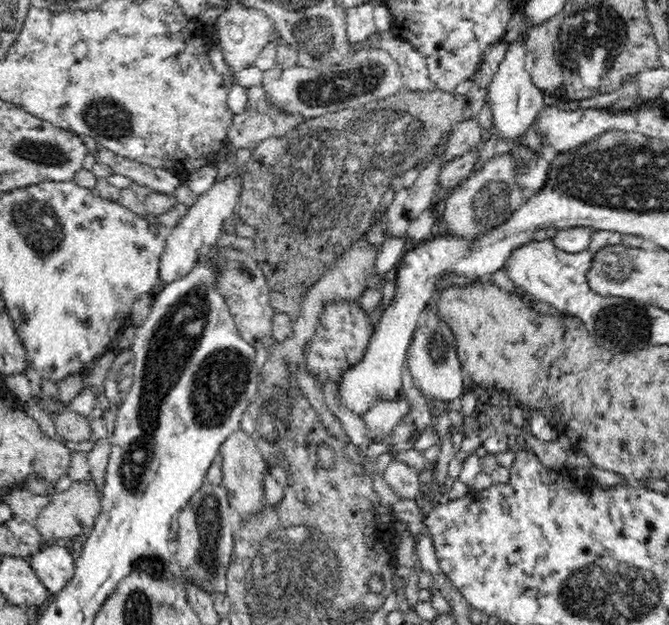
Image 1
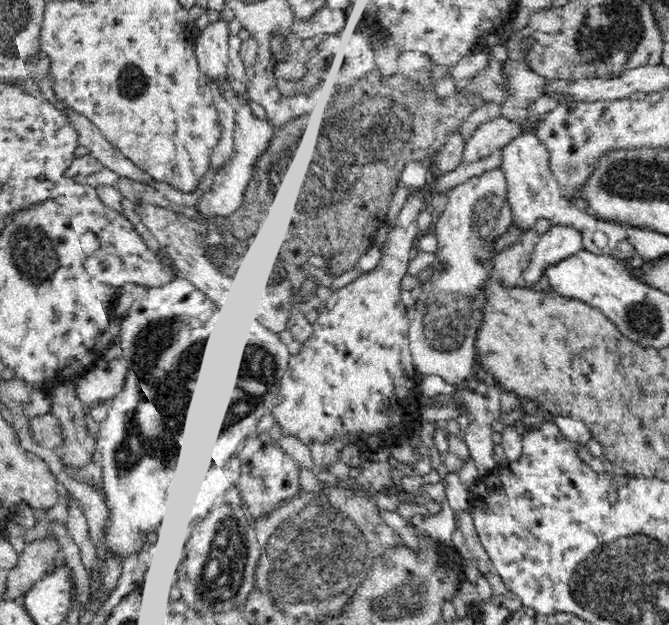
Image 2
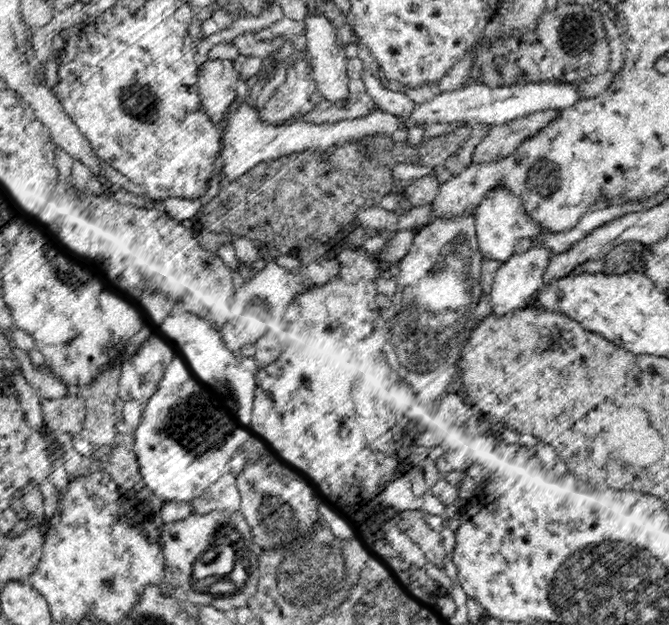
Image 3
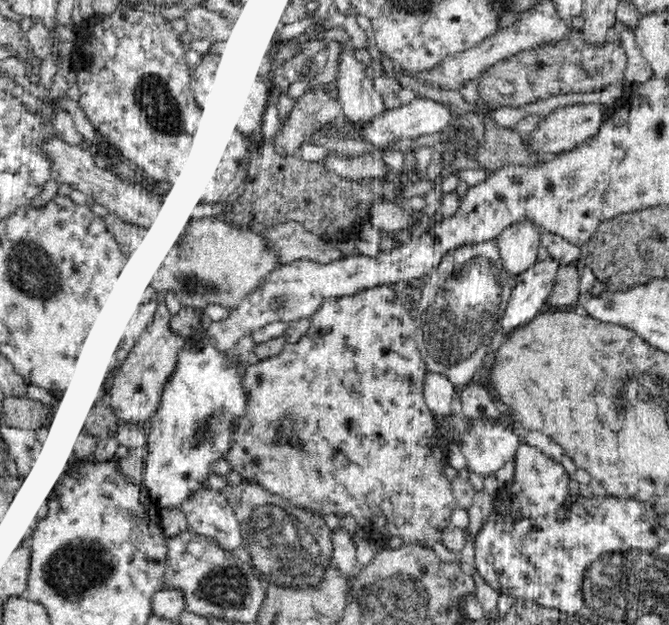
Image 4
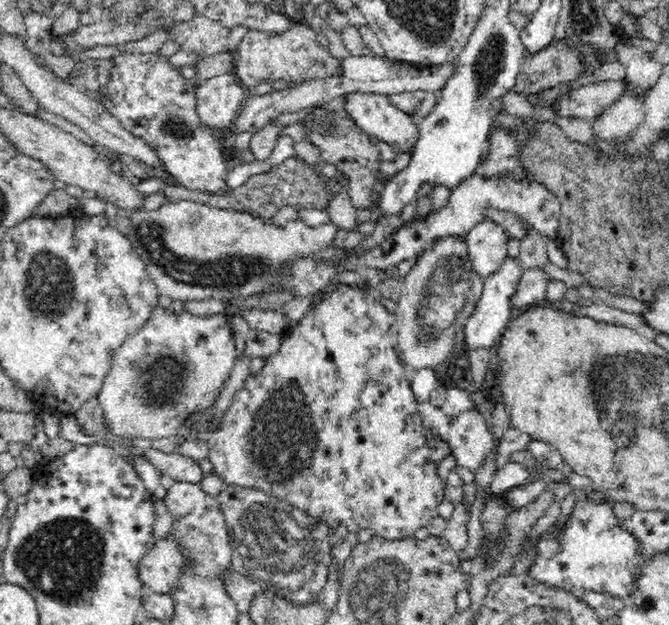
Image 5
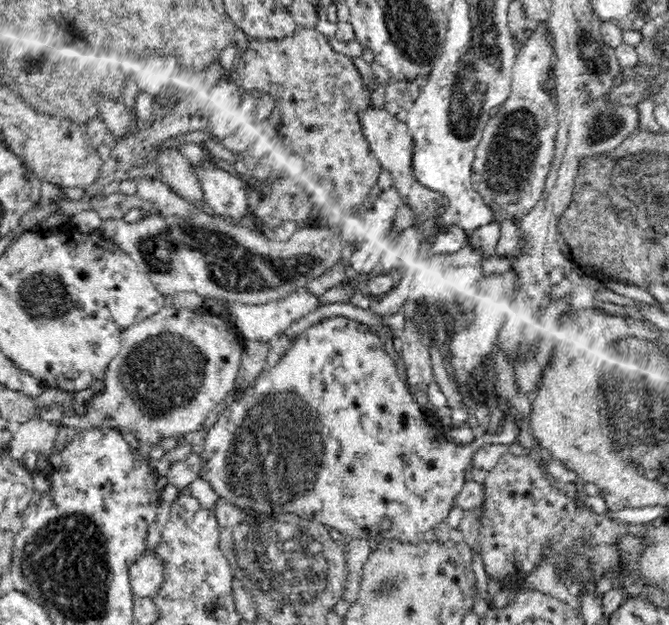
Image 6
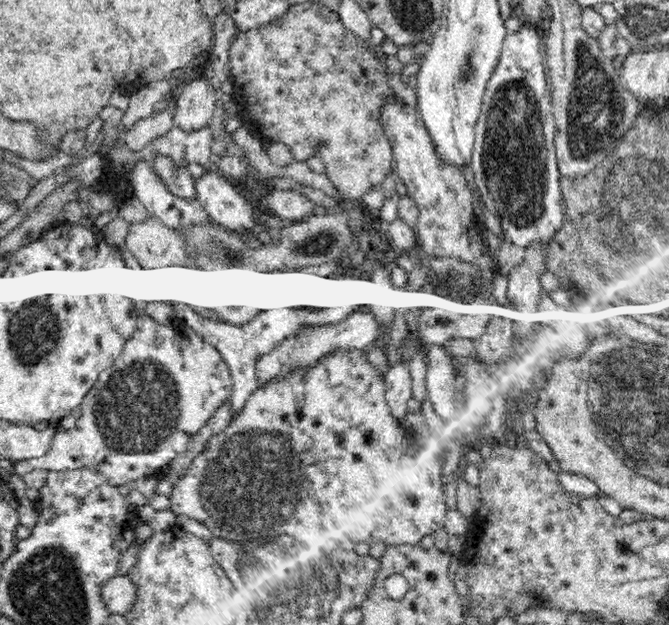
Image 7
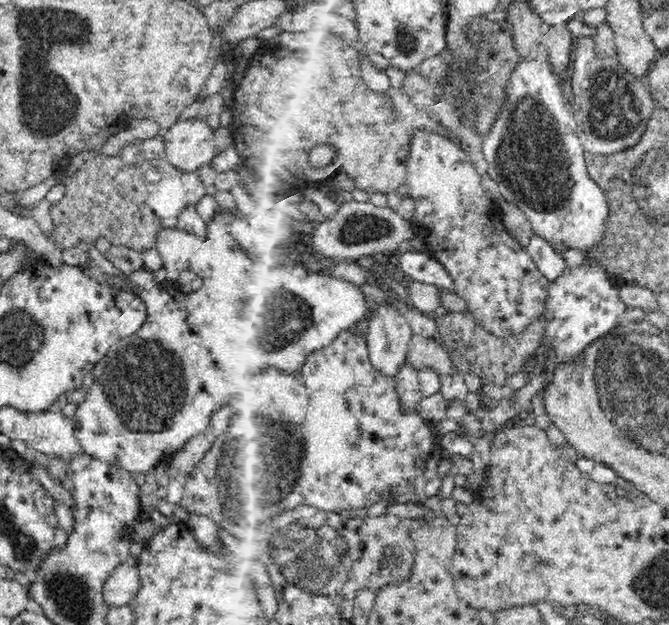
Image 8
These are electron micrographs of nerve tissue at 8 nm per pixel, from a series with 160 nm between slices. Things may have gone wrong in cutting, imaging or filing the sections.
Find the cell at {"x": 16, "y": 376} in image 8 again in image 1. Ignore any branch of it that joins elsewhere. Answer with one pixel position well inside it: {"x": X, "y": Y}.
{"x": 70, "y": 259}

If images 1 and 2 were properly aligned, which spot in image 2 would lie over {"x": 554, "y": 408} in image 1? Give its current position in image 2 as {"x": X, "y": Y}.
{"x": 586, "y": 404}

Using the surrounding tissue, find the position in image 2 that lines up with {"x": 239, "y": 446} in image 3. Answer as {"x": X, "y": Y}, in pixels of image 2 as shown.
{"x": 243, "y": 432}

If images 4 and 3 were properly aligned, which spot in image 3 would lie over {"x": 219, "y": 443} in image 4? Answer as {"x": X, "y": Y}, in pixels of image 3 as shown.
{"x": 225, "y": 433}

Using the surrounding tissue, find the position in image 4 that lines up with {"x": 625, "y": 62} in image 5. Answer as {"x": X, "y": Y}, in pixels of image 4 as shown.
{"x": 640, "y": 79}

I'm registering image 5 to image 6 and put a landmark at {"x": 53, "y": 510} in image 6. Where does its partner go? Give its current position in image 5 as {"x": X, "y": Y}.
{"x": 44, "y": 516}

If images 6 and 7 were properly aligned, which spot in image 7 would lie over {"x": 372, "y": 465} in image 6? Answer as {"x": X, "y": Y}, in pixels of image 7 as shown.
{"x": 359, "y": 483}

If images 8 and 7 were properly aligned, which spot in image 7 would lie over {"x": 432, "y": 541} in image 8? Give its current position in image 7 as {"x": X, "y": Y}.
{"x": 426, "y": 573}

